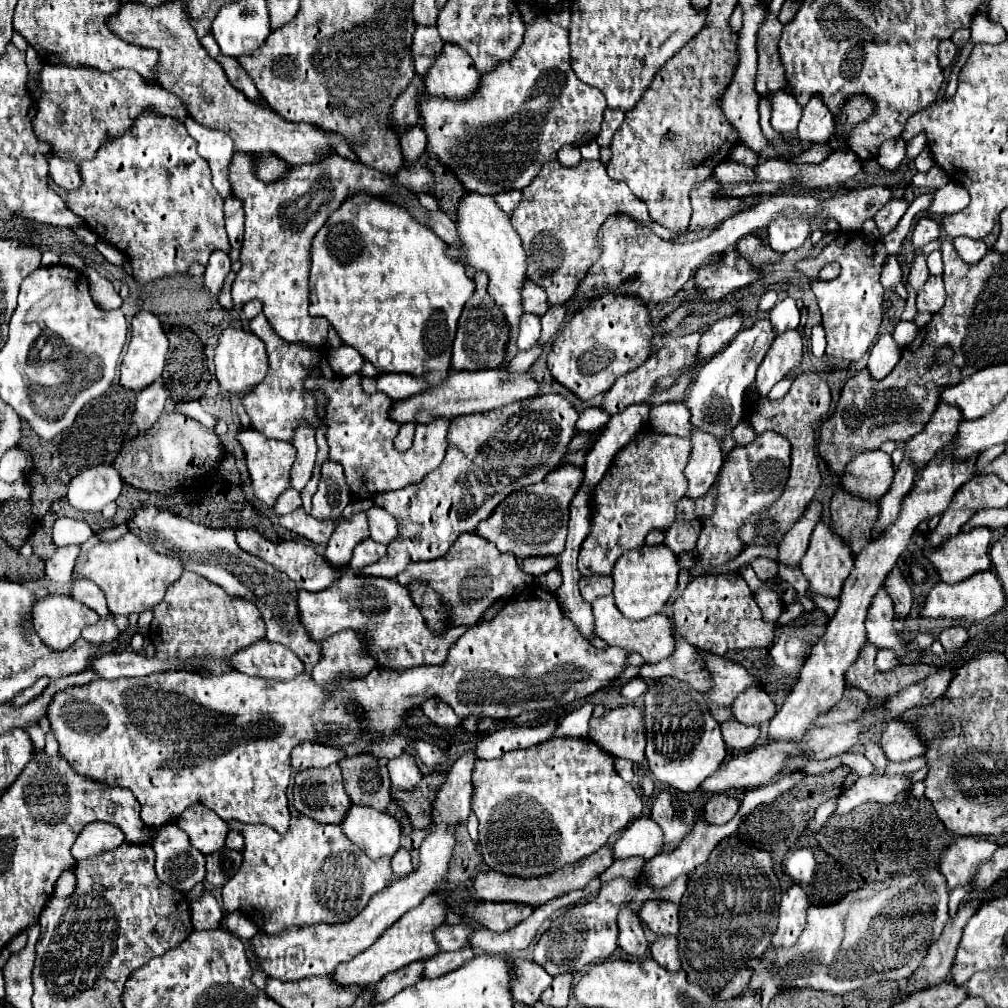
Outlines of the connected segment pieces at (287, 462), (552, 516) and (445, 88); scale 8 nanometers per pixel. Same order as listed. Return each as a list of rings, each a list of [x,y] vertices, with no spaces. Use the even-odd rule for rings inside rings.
[[[245,429],[237,433],[239,443],[245,449],[245,457],[247,457],[247,467],[249,467],[249,475],[253,481],[253,491],[255,495],[267,503],[269,507],[275,505],[277,497],[287,491],[291,487],[291,467],[295,461],[295,447],[287,441],[277,441],[277,439],[269,439],[263,437],[263,433],[255,431],[255,429]]]
[[[565,463],[549,473],[541,483],[511,493],[487,521],[479,523],[477,533],[491,541],[499,551],[507,551],[517,559],[559,555],[567,537],[571,497],[575,497],[579,485],[583,485],[583,467]]]
[[[443,43],[441,55],[433,61],[423,81],[429,95],[465,99],[475,93],[479,85],[479,73],[475,71],[471,57],[467,57],[459,45]]]

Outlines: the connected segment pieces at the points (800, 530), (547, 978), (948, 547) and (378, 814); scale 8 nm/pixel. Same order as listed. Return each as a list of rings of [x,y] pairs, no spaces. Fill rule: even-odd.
[[[813,499],[807,505],[807,509],[803,511],[803,515],[799,517],[799,521],[781,539],[781,543],[779,543],[779,561],[781,563],[787,563],[791,567],[799,565],[799,559],[805,555],[811,533],[813,533],[815,525],[821,521],[821,517],[823,517],[823,505],[819,499]]]
[[[515,959],[513,967],[513,995],[523,1005],[541,1001],[541,993],[551,985],[553,977],[535,961]]]
[[[975,527],[969,533],[959,533],[947,539],[937,549],[931,549],[929,543],[925,543],[923,555],[941,581],[959,583],[973,573],[991,569],[991,557],[985,553],[985,545],[991,545],[987,541],[991,541],[989,529]]]
[[[351,805],[341,821],[341,831],[371,859],[391,857],[399,849],[401,825],[385,811]]]

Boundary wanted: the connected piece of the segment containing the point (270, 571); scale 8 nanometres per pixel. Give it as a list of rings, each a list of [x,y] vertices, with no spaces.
[[[155,511],[155,531],[151,523],[151,531],[143,543],[151,545],[157,553],[163,553],[167,557],[175,557],[183,561],[187,571],[199,573],[211,583],[217,583],[223,587],[229,595],[243,597],[247,601],[253,601],[257,609],[263,613],[263,621],[267,623],[267,639],[281,643],[295,651],[305,667],[313,667],[319,661],[319,643],[311,641],[305,633],[299,617],[297,617],[297,585],[291,581],[283,571],[267,565],[263,559],[245,553],[235,543],[235,529],[211,529],[199,523],[193,523],[185,517],[179,517],[171,511]]]

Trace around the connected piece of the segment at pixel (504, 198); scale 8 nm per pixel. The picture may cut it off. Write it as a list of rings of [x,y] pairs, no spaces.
[[[511,191],[511,193],[499,193],[499,195],[495,195],[495,203],[497,203],[507,215],[513,213],[513,209],[519,205],[519,201],[521,201],[521,193],[519,193],[519,191]]]

